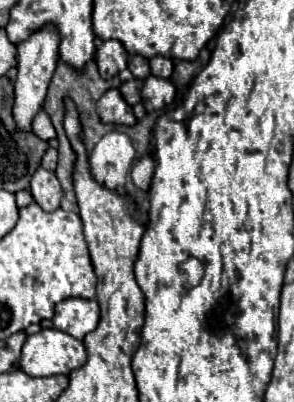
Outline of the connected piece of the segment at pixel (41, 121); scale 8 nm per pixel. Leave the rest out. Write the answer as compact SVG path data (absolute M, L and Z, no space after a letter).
M44 110L36 114L36 118L34 118L34 122L32 122L32 132L34 132L38 138L42 138L42 140L52 140L52 138L56 138L56 130L54 130L54 126L52 126L52 122L50 122L50 116L48 116Z

